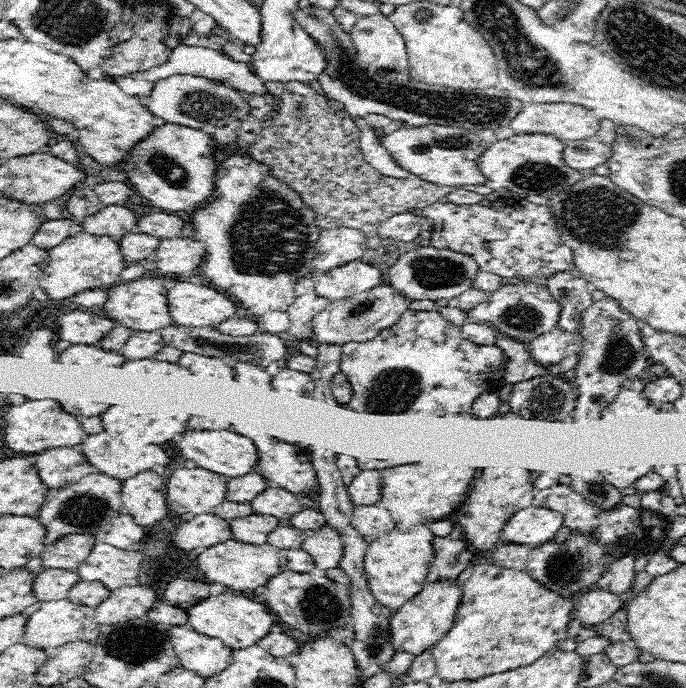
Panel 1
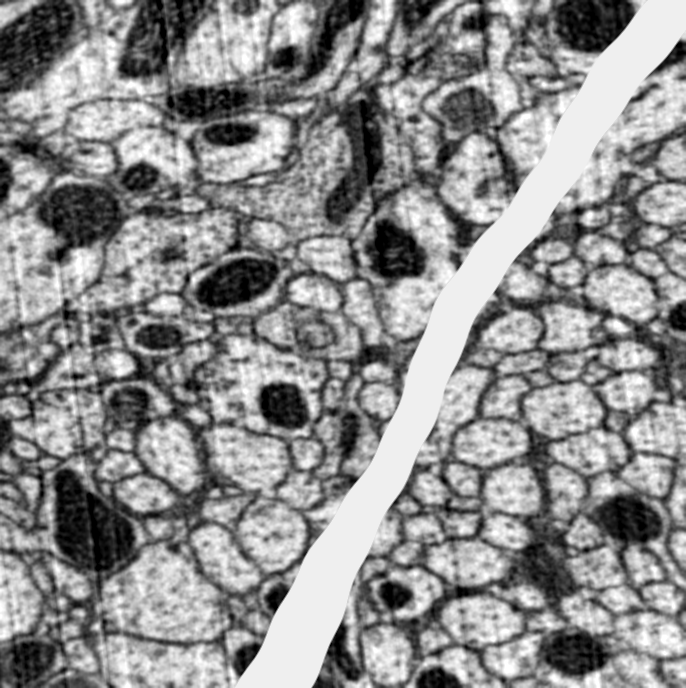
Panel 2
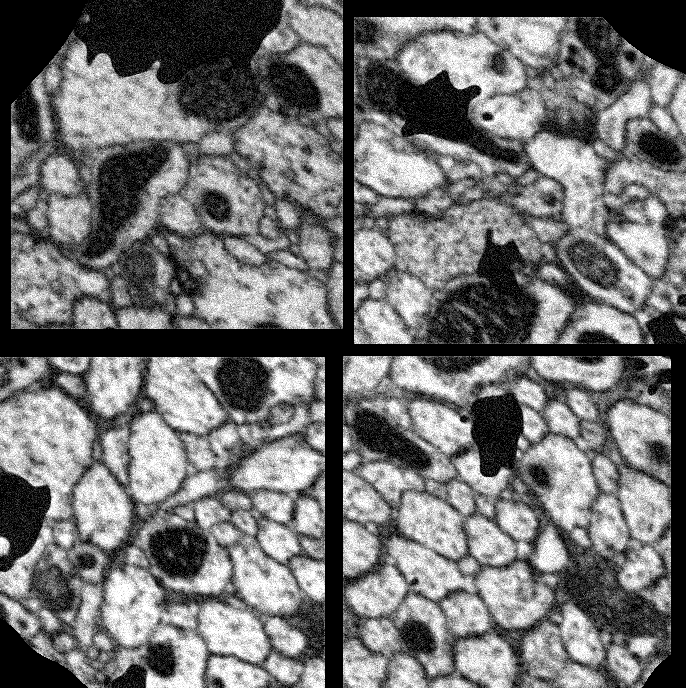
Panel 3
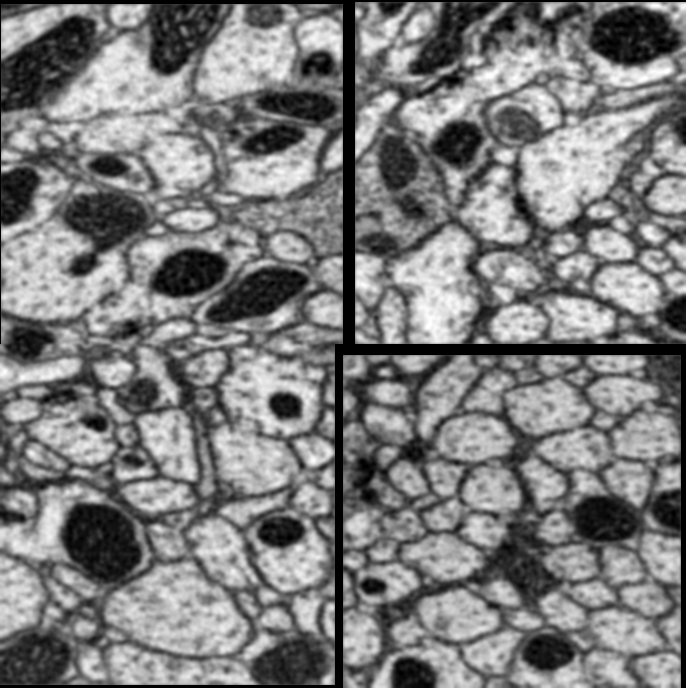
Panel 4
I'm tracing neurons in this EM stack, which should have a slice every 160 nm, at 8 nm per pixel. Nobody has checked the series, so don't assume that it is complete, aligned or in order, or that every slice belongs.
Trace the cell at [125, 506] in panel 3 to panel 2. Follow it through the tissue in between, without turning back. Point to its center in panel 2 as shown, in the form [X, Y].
[216, 549]

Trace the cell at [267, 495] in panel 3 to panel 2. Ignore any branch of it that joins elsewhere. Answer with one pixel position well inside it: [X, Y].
[432, 490]

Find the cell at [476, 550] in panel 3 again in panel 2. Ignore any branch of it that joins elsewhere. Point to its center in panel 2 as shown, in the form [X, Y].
[631, 393]

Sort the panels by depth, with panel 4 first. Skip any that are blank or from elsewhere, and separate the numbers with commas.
4, 2, 1, 3

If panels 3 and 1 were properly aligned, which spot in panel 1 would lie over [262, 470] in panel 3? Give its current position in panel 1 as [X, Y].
[315, 491]

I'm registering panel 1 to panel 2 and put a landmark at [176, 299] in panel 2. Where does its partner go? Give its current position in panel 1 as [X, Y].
[493, 284]

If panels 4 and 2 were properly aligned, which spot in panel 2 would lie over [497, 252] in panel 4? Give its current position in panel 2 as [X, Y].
[467, 240]

